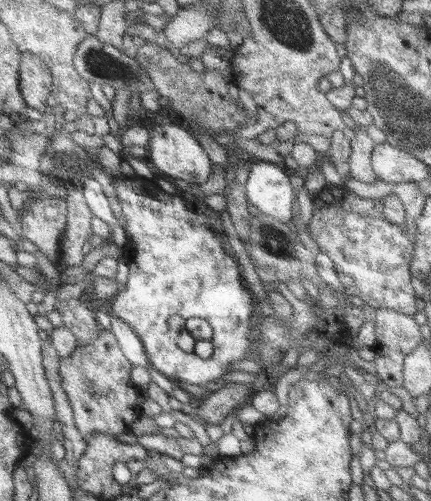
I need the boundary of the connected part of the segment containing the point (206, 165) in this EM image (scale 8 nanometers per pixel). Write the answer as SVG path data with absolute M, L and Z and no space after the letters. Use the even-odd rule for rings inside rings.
M175 124L159 125L153 132L152 142L149 145L148 162L151 167L174 179L181 179L187 183L205 186L213 174L213 160L208 150L201 144L200 138L185 126Z

